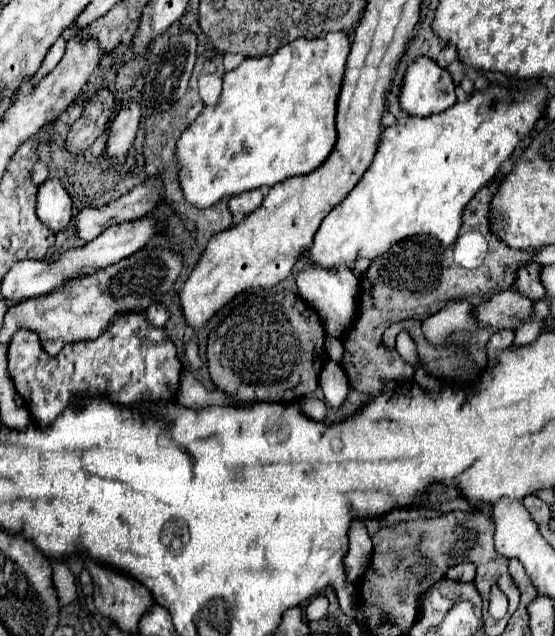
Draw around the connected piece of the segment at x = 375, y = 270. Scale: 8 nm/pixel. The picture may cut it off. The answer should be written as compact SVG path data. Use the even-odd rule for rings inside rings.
M496 176L488 186L484 186L468 202L466 212L464 212L462 230L464 232L478 230L488 238L488 254L480 268L466 270L466 268L456 266L452 248L442 246L432 236L412 236L412 238L396 244L388 254L372 260L366 276L360 280L358 320L356 320L354 328L344 338L342 368L346 370L352 388L360 388L360 392L366 392L368 396L376 398L384 388L384 380L400 380L402 376L410 378L414 374L412 364L406 364L400 358L400 354L396 354L394 350L386 350L382 346L382 334L392 324L392 314L406 314L406 318L424 320L426 316L438 312L452 298L470 298L470 304L478 306L478 304L490 300L500 288L502 290L510 288L514 284L518 268L526 266L528 262L534 262L534 254L536 254L534 250L530 250L530 252L514 250L490 232L490 222L488 222L490 200L494 198L492 194L498 192L502 180L504 180L504 176ZM494 266L502 266L502 270L496 268L496 272L494 272Z

